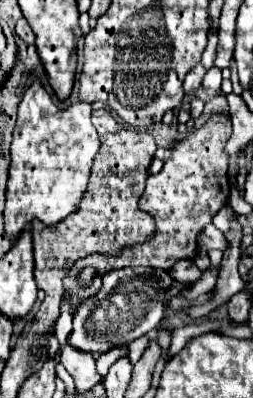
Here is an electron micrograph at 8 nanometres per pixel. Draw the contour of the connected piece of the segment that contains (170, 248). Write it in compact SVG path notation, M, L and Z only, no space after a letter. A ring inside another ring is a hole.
M215 113L209 117L209 121L199 127L197 131L189 133L185 139L181 139L173 149L171 157L165 161L163 169L157 175L151 175L147 179L145 191L139 199L139 209L149 213L155 219L155 233L145 239L143 243L131 245L121 255L105 257L101 253L93 253L85 259L79 259L73 269L69 271L73 283L71 283L71 305L75 305L97 293L101 287L101 275L109 269L121 269L121 267L161 267L169 271L179 259L189 259L197 253L197 235L205 225L211 223L211 217L227 203L229 199L229 179L227 179L227 167L229 167L229 155L225 151L225 143L229 141L231 135L231 125L229 117ZM83 267L95 267L97 275L91 279L89 285L81 285L77 275L81 273Z

